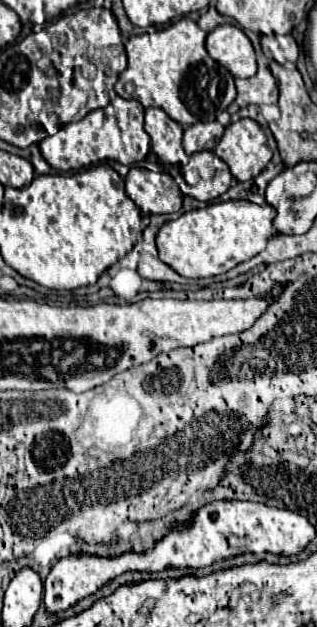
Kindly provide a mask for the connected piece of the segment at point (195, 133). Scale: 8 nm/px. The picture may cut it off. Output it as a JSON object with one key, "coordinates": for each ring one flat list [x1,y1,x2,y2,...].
{"coordinates":[[218,121,196,122,184,130,184,150,186,154,194,154,200,150,210,150,212,144,221,138,224,126]]}

